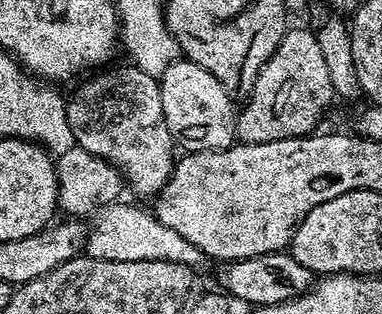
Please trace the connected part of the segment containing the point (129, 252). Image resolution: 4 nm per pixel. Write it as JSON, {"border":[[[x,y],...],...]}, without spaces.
{"border":[[[115,203],[98,210],[93,218],[94,230],[84,237],[85,256],[92,259],[104,259],[112,263],[136,263],[137,261],[167,261],[180,263],[195,271],[201,270],[201,265],[208,261],[206,253],[200,251],[184,235],[172,231],[172,227],[164,227],[153,212],[141,209],[138,205],[122,205]]]}

